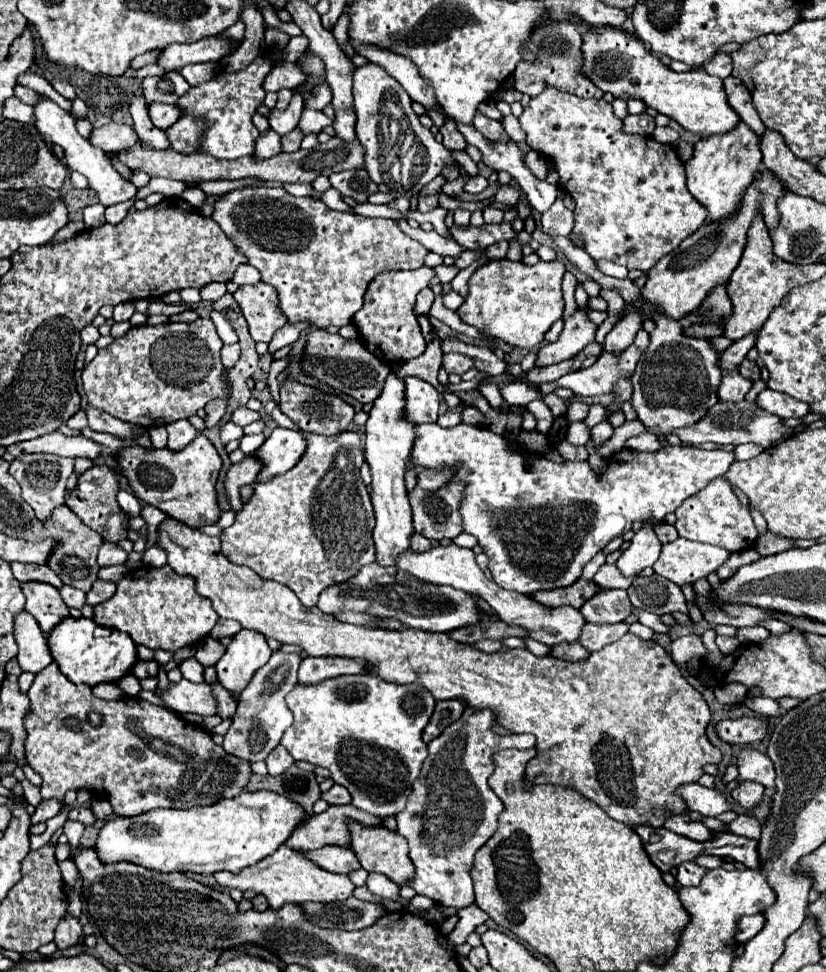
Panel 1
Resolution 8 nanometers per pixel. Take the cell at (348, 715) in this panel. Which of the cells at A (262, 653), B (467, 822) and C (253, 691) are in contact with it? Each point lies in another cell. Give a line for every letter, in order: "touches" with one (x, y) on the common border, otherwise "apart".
A: apart
B: touches (414, 781)
C: touches (290, 710)

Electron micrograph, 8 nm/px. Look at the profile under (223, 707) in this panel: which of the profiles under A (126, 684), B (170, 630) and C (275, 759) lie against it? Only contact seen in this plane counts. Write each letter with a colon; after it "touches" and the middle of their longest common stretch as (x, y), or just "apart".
A: apart
B: apart
C: apart

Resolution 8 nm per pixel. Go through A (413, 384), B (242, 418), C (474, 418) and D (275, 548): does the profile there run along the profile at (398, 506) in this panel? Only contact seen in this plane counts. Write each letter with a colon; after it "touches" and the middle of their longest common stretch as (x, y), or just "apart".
A: touches (404, 406)
B: apart
C: apart
D: touches (374, 527)

